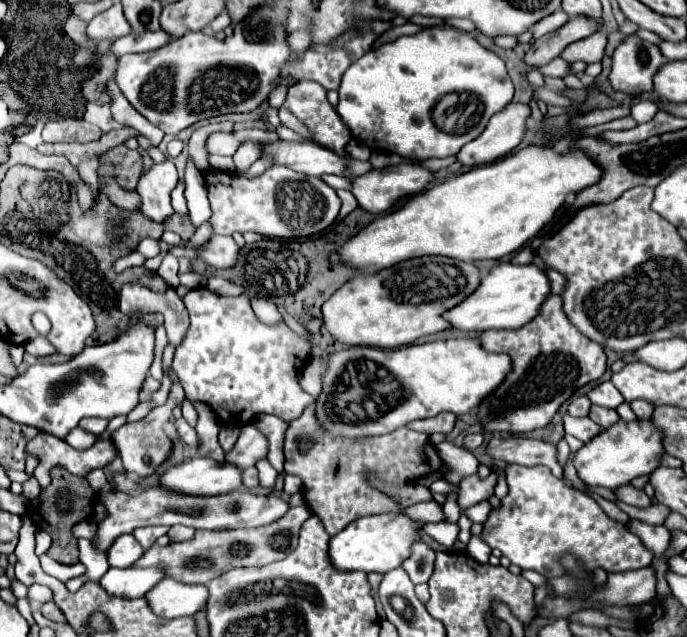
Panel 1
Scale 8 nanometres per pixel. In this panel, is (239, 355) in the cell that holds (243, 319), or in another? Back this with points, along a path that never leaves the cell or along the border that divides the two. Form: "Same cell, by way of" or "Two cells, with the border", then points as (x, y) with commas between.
Same cell, by way of (239, 337)

